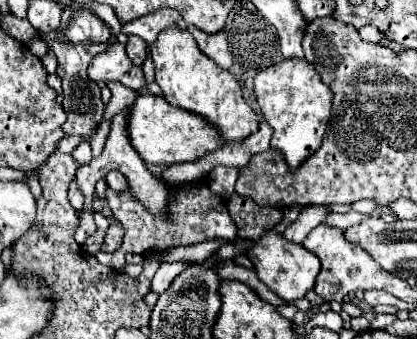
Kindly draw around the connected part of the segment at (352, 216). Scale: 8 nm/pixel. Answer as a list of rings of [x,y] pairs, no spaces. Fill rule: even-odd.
[[[351,210],[351,212],[347,212],[347,214],[335,214],[335,212],[333,212],[333,214],[325,220],[325,224],[335,226],[335,228],[341,228],[341,230],[347,230],[349,226],[355,226],[355,224],[367,220],[367,218],[369,218],[367,214],[359,214],[359,212],[355,212],[355,210]]]

